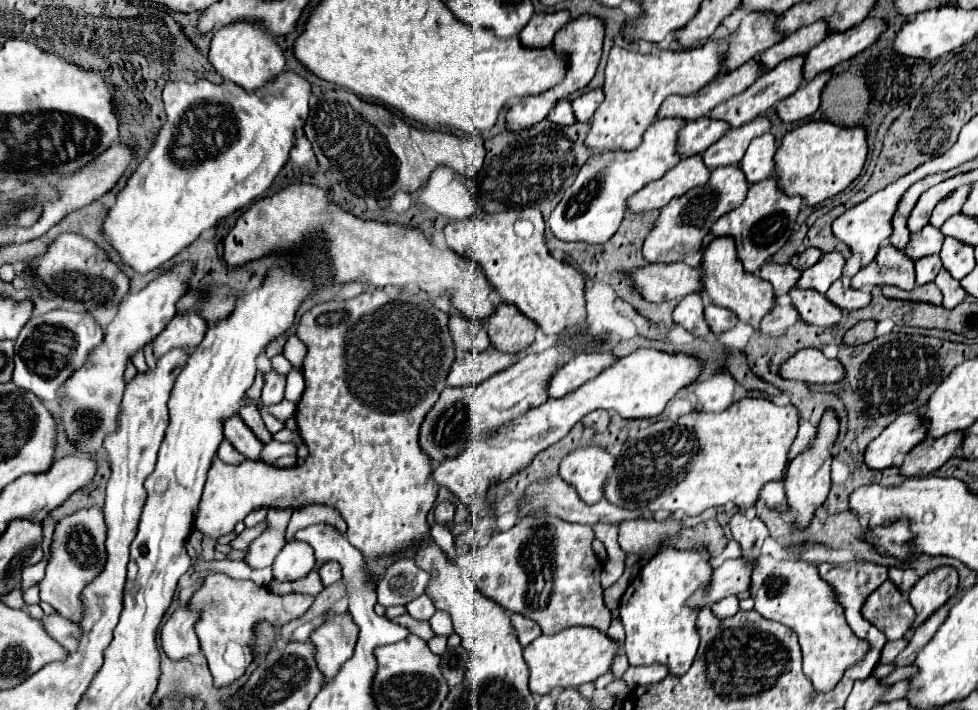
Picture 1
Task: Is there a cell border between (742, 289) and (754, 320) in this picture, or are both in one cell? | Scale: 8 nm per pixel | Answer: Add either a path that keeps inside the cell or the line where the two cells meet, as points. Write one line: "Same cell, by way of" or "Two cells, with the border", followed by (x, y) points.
Same cell, by way of (755, 319)

